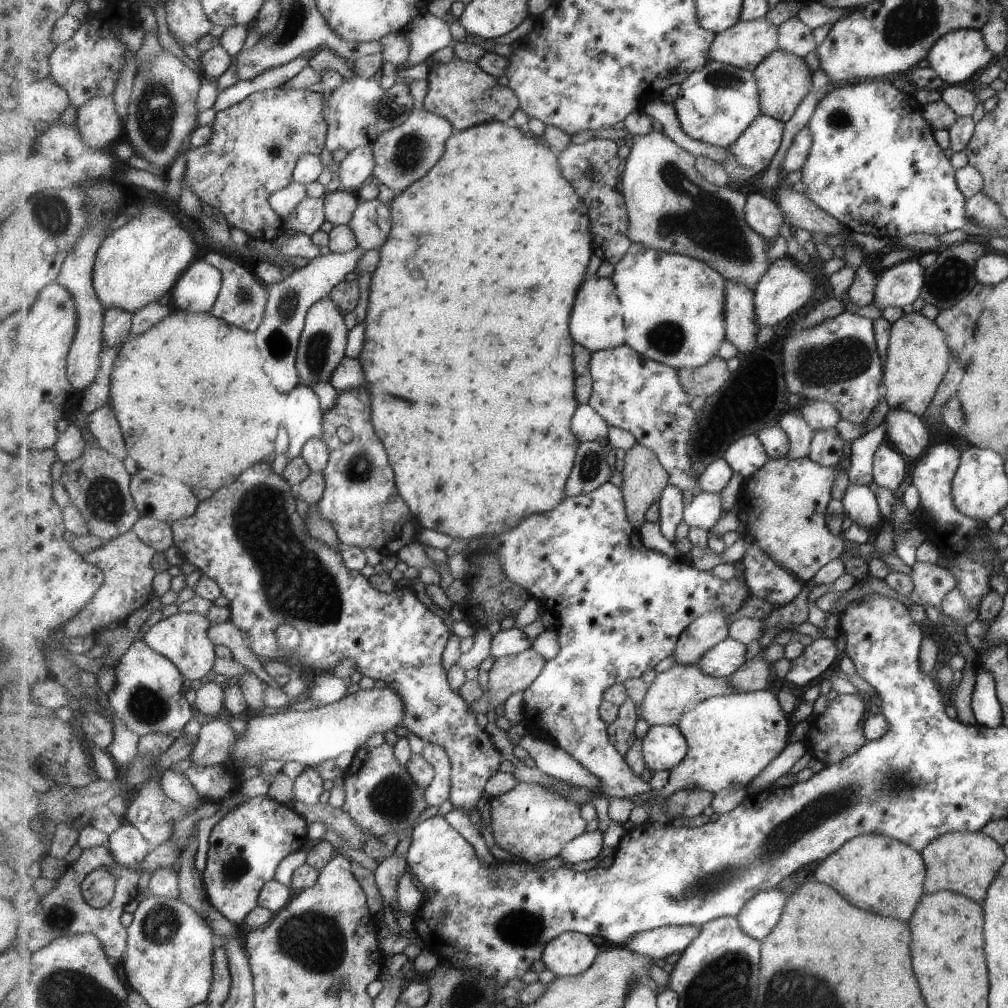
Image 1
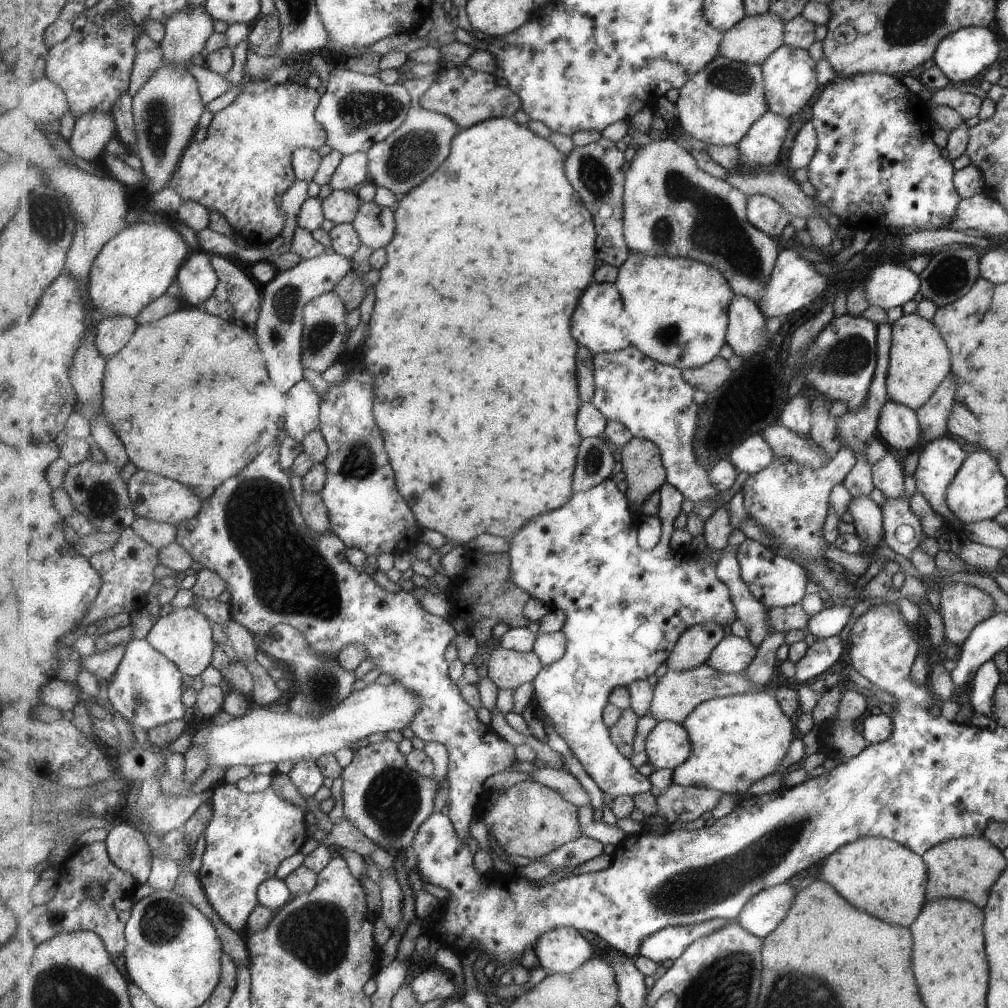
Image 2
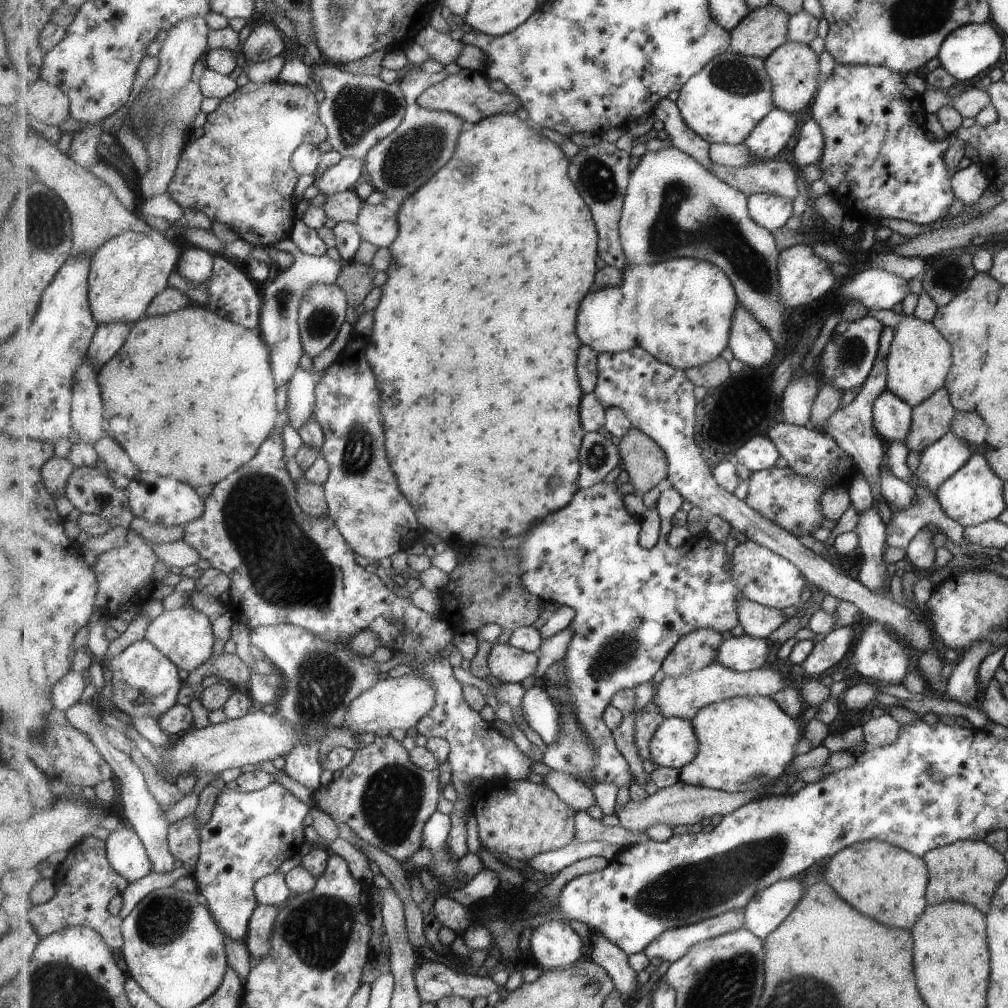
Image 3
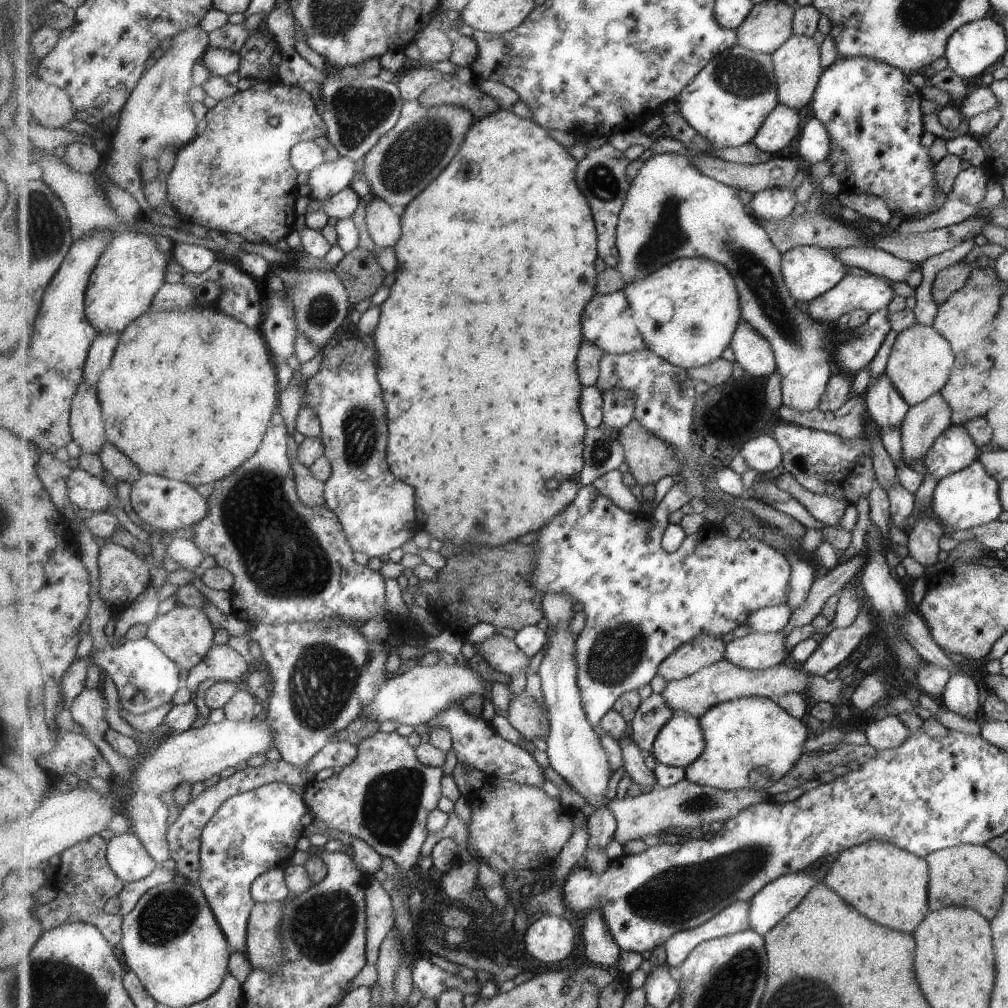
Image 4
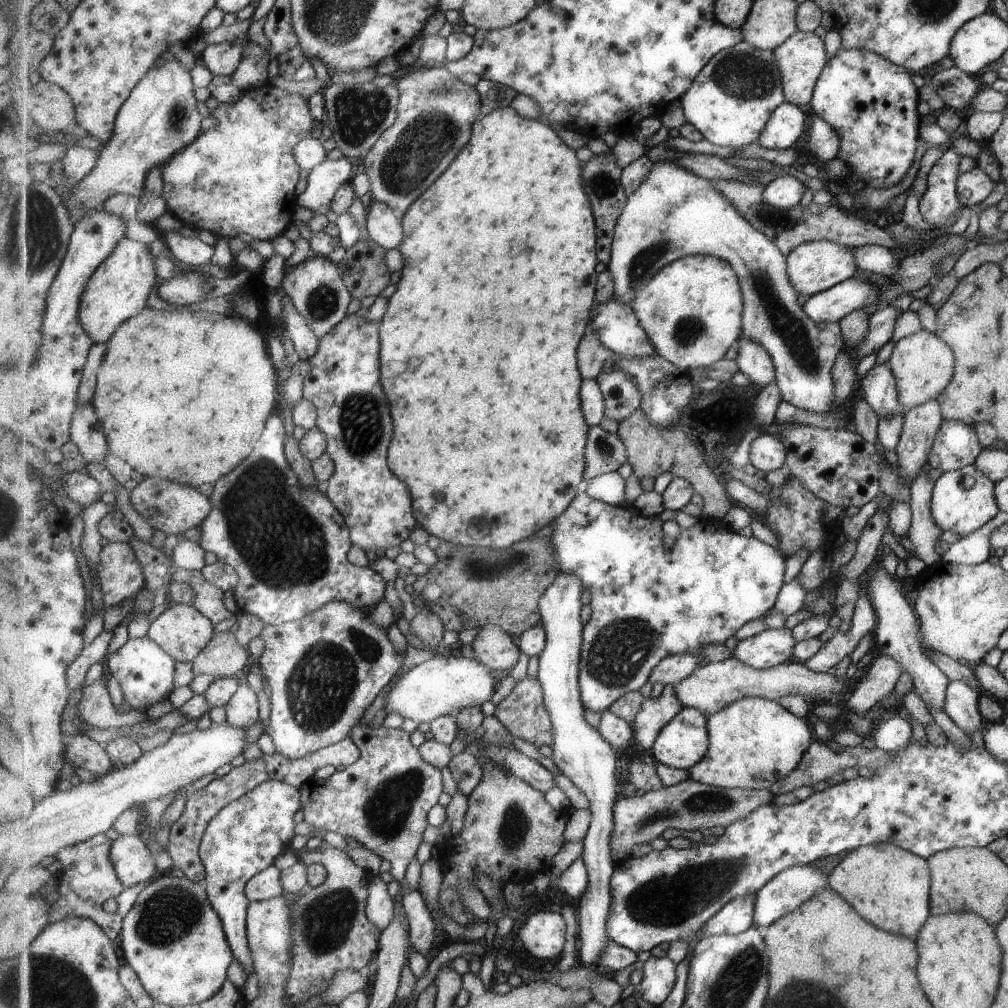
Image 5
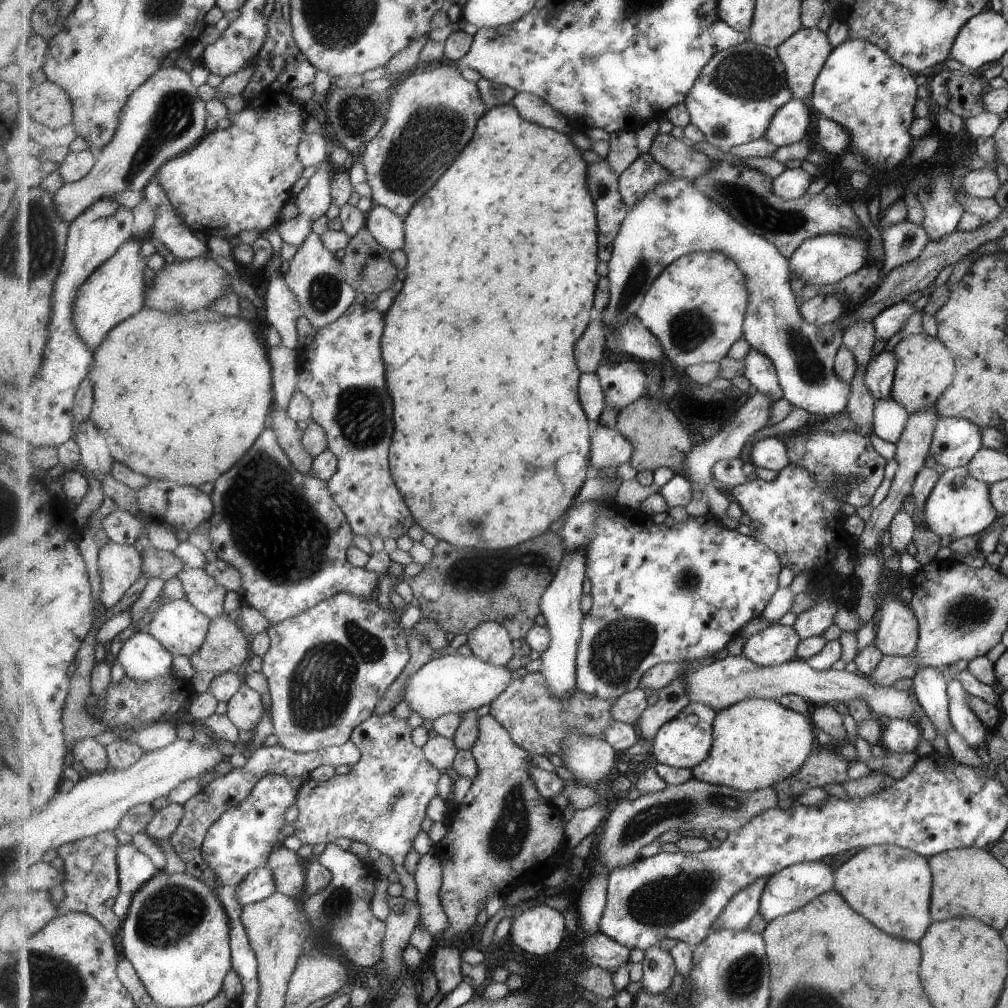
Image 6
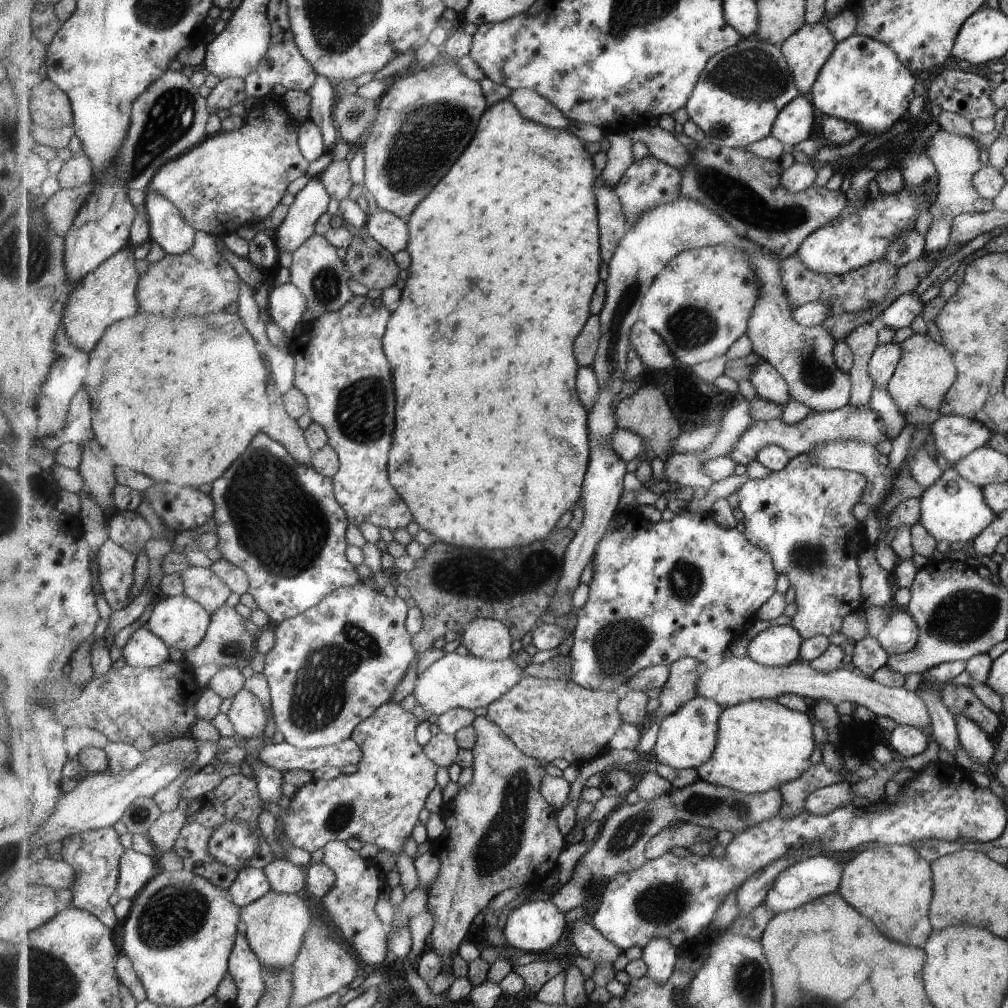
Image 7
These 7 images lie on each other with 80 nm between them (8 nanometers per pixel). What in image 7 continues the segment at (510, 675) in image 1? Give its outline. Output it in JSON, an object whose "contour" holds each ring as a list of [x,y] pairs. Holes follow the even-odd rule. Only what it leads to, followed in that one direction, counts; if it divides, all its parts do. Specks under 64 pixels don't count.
{"contour":[[[479,618],[467,628],[462,640],[474,656],[493,661],[511,658],[517,647],[510,629],[499,619]]]}

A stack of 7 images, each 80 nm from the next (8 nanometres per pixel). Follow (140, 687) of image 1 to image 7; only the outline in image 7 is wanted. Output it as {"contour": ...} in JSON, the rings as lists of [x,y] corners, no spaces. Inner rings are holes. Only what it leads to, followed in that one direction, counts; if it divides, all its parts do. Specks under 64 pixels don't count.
{"contour":[[[147,625],[137,629],[122,650],[126,664],[133,668],[159,668],[169,662],[169,648]]]}

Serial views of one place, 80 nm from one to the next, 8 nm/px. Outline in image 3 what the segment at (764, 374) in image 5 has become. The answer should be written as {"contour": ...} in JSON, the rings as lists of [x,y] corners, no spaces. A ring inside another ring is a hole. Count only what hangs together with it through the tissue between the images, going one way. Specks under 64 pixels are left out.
{"contour":[[[741,304],[735,311],[729,347],[744,366],[755,368],[766,367],[777,354],[774,338],[768,328]]]}

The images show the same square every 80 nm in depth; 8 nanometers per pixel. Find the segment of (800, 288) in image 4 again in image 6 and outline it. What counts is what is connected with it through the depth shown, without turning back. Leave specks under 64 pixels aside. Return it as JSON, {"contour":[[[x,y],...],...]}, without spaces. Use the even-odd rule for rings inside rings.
{"contour":[[[821,234],[801,244],[795,255],[789,258],[790,270],[799,276],[807,284],[815,286],[827,286],[837,284],[845,276],[856,272],[865,264],[865,252],[867,252],[867,241],[861,236],[843,236],[843,234]]]}

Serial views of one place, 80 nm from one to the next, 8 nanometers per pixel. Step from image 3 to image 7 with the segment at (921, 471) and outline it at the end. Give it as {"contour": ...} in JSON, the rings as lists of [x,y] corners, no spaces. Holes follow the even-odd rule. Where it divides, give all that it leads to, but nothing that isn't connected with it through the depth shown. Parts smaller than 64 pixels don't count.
{"contour":[[[960,415],[939,416],[930,426],[935,452],[950,464],[957,464],[990,440],[992,431],[976,419],[969,420]]]}

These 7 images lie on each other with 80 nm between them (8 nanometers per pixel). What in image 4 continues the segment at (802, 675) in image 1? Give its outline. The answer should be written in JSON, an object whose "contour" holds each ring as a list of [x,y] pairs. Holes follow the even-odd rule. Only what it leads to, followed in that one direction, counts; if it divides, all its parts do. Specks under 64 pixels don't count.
{"contour":[[[861,607],[849,626],[837,627],[825,635],[813,656],[804,662],[803,669],[811,675],[822,676],[833,669],[841,660],[845,660],[869,634],[871,620],[867,609]]]}

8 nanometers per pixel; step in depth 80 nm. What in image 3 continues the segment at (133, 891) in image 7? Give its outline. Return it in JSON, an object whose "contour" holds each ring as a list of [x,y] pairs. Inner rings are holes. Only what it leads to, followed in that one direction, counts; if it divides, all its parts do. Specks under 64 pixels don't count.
{"contour":[[[130,825],[113,831],[106,841],[111,866],[131,883],[153,872],[147,847]]]}

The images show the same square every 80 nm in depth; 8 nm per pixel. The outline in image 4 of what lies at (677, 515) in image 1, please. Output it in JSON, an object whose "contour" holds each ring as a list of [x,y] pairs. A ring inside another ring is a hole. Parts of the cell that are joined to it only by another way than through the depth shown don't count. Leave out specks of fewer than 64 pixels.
{"contour":[[[675,481],[675,484],[666,492],[665,496],[658,503],[655,512],[650,516],[642,515],[637,512],[629,512],[616,505],[611,498],[603,496],[598,490],[593,488],[593,485],[583,487],[578,495],[575,497],[573,503],[566,508],[565,511],[555,515],[542,529],[537,540],[532,545],[536,546],[538,558],[534,563],[534,574],[530,575],[532,585],[541,589],[545,594],[554,592],[569,593],[576,601],[583,604],[583,610],[586,612],[586,625],[583,632],[580,632],[578,644],[576,645],[576,655],[578,660],[578,685],[582,692],[582,701],[584,702],[584,709],[587,713],[588,719],[592,722],[595,730],[600,734],[601,742],[604,749],[608,752],[610,758],[610,767],[612,772],[624,766],[624,754],[620,742],[608,735],[602,729],[602,718],[614,708],[615,703],[626,694],[627,691],[638,691],[641,686],[649,684],[655,675],[658,674],[659,665],[675,651],[678,650],[682,644],[690,643],[693,639],[697,639],[701,635],[713,635],[717,638],[724,639],[729,633],[732,633],[735,628],[739,628],[741,624],[748,622],[750,614],[756,610],[765,607],[774,607],[777,605],[788,604],[787,592],[789,592],[789,581],[793,574],[793,567],[790,560],[787,560],[780,551],[764,540],[759,540],[757,537],[749,537],[747,540],[743,538],[729,538],[720,527],[712,527],[709,524],[701,526],[698,530],[689,530],[685,536],[681,546],[672,553],[665,552],[661,546],[663,540],[663,532],[669,526],[669,516],[683,508],[687,502],[691,502],[692,494],[686,489],[683,481]]]}

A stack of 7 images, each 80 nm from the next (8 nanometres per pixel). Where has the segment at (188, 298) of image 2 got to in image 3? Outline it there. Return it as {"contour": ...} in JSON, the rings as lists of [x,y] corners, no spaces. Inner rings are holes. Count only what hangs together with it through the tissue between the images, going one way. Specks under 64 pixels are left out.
{"contour":[[[185,243],[177,270],[183,278],[193,281],[196,287],[210,279],[214,271],[214,255],[207,249]]]}

